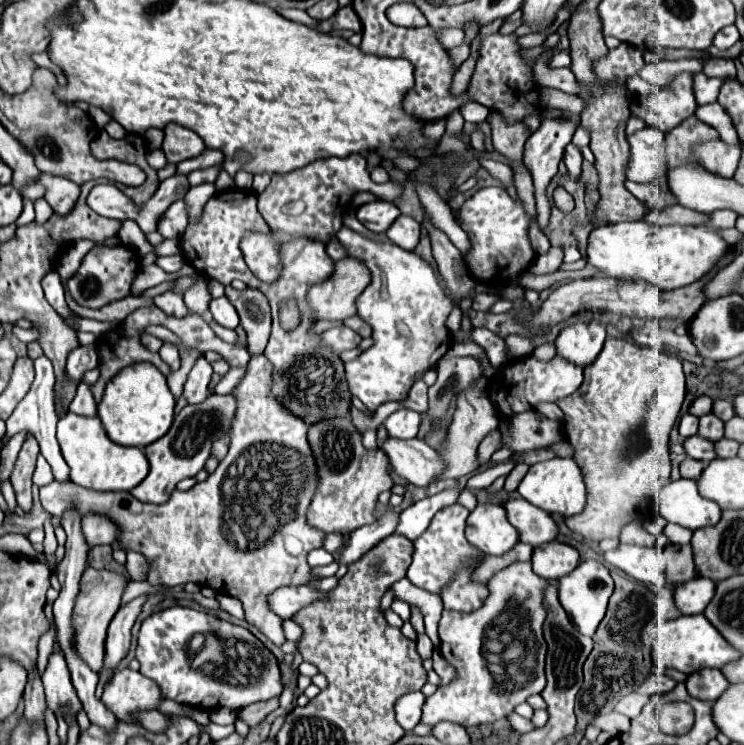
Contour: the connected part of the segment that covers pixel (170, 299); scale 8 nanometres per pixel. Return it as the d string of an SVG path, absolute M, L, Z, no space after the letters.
M167 291L167 293L161 293L157 297L153 297L153 303L163 309L167 315L173 315L173 317L181 317L187 313L187 307L183 303L183 295L181 293L173 293L173 291Z

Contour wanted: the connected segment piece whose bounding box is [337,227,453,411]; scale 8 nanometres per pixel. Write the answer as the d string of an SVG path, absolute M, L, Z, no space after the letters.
M349 227L337 233L351 257L359 257L371 269L371 283L357 299L357 313L373 327L373 347L355 361L345 363L349 389L371 411L387 401L403 401L415 383L435 361L439 361L453 339L445 325L453 301L447 297L437 273L417 253L405 251L393 243L375 243Z

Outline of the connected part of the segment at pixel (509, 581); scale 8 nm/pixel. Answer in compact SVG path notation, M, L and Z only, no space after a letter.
M513 563L489 581L489 597L481 609L473 613L459 611L443 611L439 621L439 639L441 639L441 655L449 665L457 669L457 675L451 683L439 687L431 697L427 697L423 705L421 723L435 727L441 721L451 721L461 727L473 727L483 723L495 723L497 719L507 717L519 703L527 701L527 697L541 693L545 687L545 639L541 625L545 621L543 609L543 589L547 581L531 571L531 563Z

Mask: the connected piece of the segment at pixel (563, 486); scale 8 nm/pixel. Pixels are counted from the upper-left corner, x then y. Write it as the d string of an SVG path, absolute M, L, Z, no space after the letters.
M553 457L549 461L541 461L531 465L531 471L523 477L519 489L523 499L527 499L529 503L533 503L535 507L551 513L559 513L563 517L573 517L579 515L585 509L585 483L583 483L583 475L577 467L577 463L571 457Z

